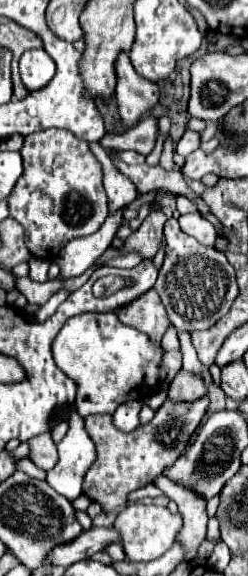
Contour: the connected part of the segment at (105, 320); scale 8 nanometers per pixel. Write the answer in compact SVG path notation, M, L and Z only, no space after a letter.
M85 313L85 315L73 317L65 323L65 327L59 331L59 335L53 341L55 363L77 383L75 405L77 405L77 413L83 419L95 413L113 413L121 403L147 395L145 391L149 391L149 387L145 385L145 367L151 367L151 389L157 387L163 353L165 349L161 347L161 343L149 341L145 333L137 331L131 325L121 323L113 313Z

